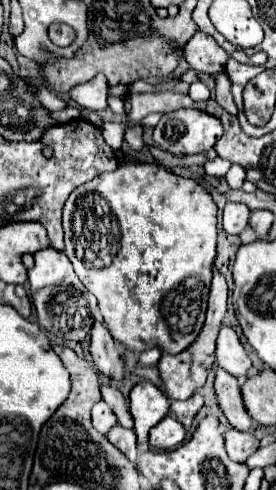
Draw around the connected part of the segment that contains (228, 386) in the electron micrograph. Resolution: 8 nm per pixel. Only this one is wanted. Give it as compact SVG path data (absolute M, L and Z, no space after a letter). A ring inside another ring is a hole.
M218 369L218 373L216 373L216 395L218 395L220 407L222 407L224 415L228 417L230 425L234 425L234 429L238 429L238 431L250 431L252 419L248 417L248 413L244 409L238 381L224 369Z

